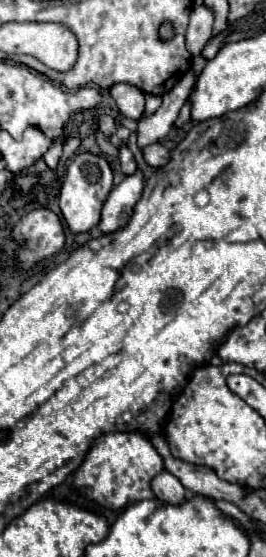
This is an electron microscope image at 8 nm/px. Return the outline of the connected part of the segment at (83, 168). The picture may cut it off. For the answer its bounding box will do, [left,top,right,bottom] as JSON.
[59,154,113,234]

